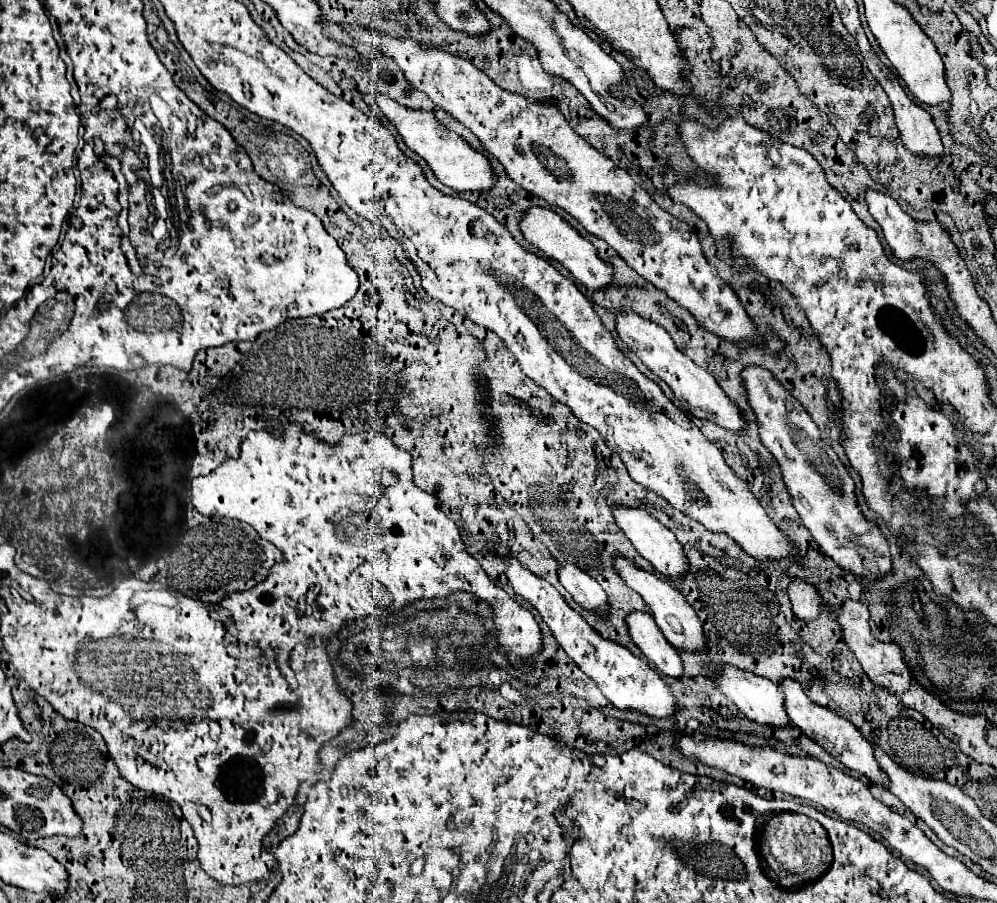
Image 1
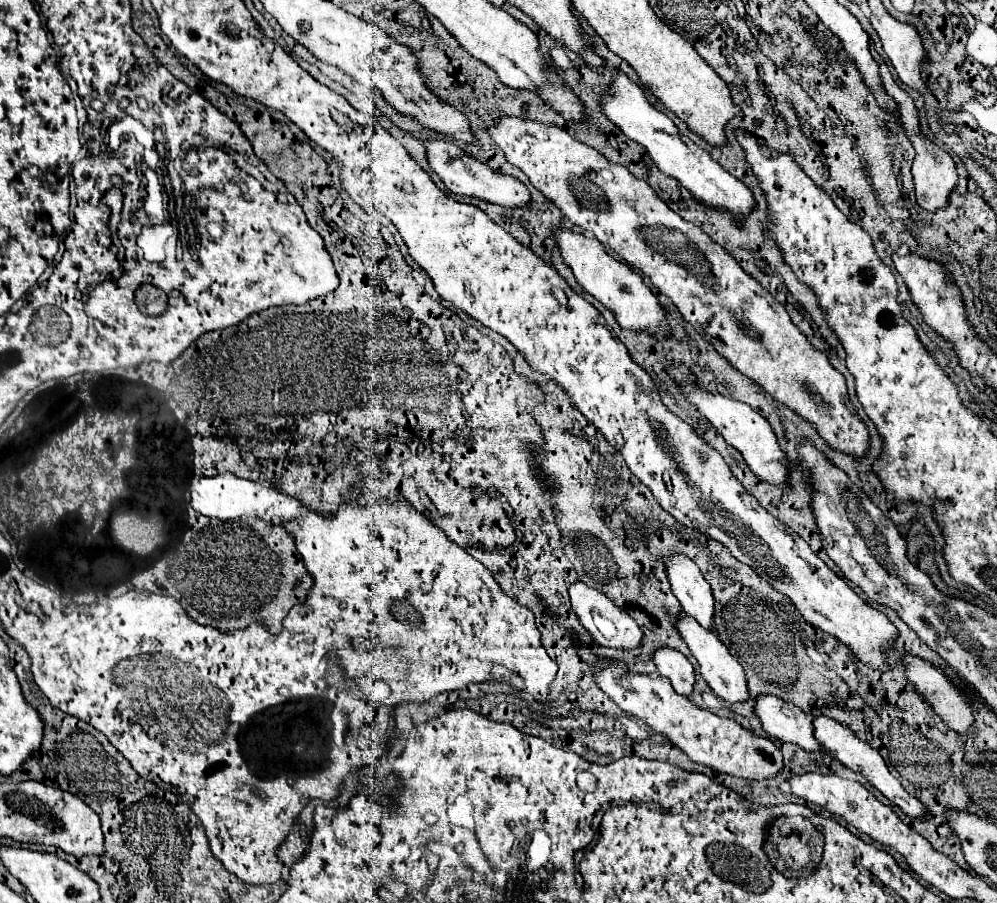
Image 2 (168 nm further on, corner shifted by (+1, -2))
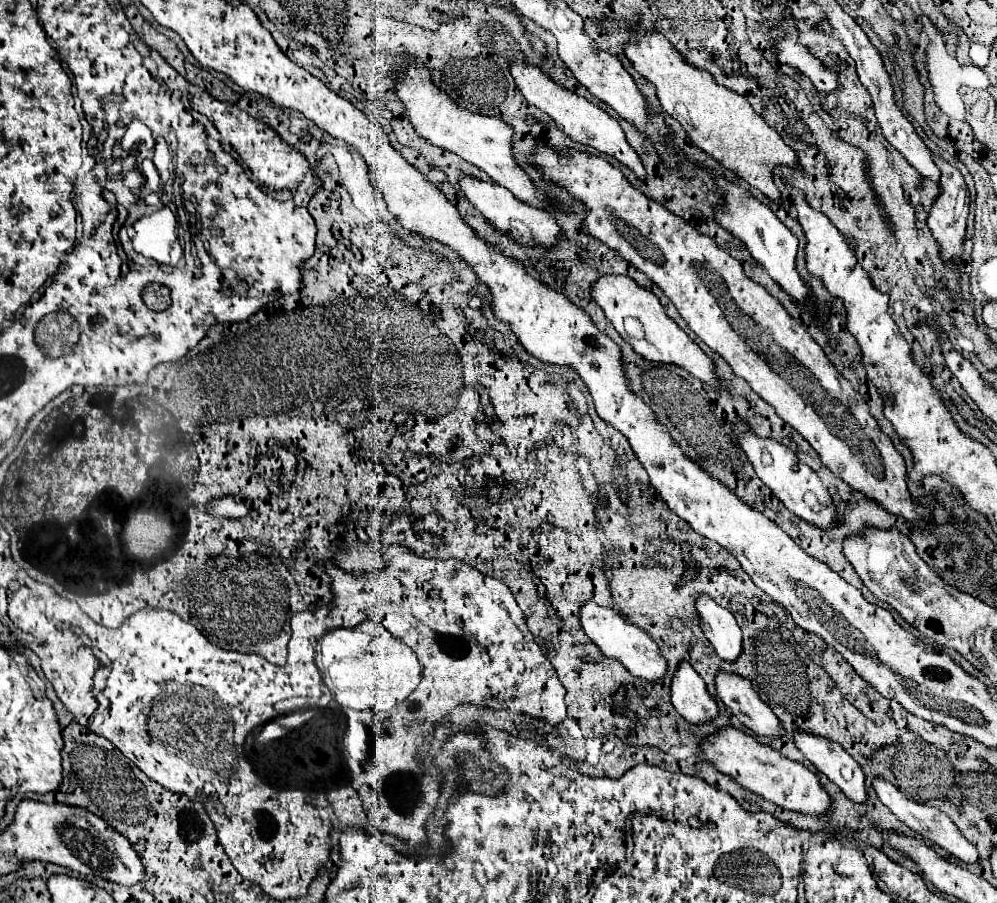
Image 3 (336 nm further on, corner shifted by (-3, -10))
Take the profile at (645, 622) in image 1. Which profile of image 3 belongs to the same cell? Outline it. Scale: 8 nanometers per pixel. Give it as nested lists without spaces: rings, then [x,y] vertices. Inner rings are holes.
[[[684,662],[672,680],[672,704],[690,724],[706,724],[718,716],[718,702],[710,696],[698,672]]]

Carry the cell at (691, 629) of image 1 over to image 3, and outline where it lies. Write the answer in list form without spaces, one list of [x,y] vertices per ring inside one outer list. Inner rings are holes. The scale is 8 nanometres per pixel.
[[[720,672],[716,676],[716,690],[718,698],[724,702],[726,708],[756,736],[780,738],[782,724],[778,716],[764,704],[764,700],[754,692],[748,680],[742,680],[736,674]]]

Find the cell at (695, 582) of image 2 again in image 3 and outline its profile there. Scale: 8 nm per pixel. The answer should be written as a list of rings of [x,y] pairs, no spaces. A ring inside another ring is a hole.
[[[704,594],[696,598],[696,608],[700,612],[702,632],[716,654],[726,662],[736,662],[742,654],[742,630],[736,624],[736,618]]]

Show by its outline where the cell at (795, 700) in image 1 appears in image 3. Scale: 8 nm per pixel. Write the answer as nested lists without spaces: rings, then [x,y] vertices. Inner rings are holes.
[[[876,778],[874,780],[874,788],[876,788],[876,794],[880,796],[880,802],[884,804],[884,806],[888,806],[890,808],[890,812],[898,818],[898,820],[902,820],[908,828],[912,828],[914,832],[918,832],[924,840],[930,840],[930,842],[934,842],[936,846],[940,846],[940,848],[944,848],[950,856],[954,856],[954,858],[958,858],[958,860],[962,860],[962,862],[968,862],[968,864],[978,864],[978,850],[976,850],[976,846],[974,844],[970,844],[962,834],[960,834],[960,830],[952,824],[952,820],[944,814],[944,812],[940,812],[938,808],[932,808],[932,806],[926,806],[926,804],[918,804],[918,802],[914,802],[914,800],[908,800],[896,786],[892,786],[890,782],[886,782],[886,780],[882,780],[882,778]]]

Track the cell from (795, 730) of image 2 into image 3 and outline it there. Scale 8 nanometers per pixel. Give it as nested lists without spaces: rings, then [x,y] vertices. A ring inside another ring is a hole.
[[[796,732],[794,744],[804,752],[804,756],[816,766],[818,772],[826,774],[840,790],[856,804],[868,802],[866,776],[860,764],[846,754],[836,742],[810,736],[808,732]]]

